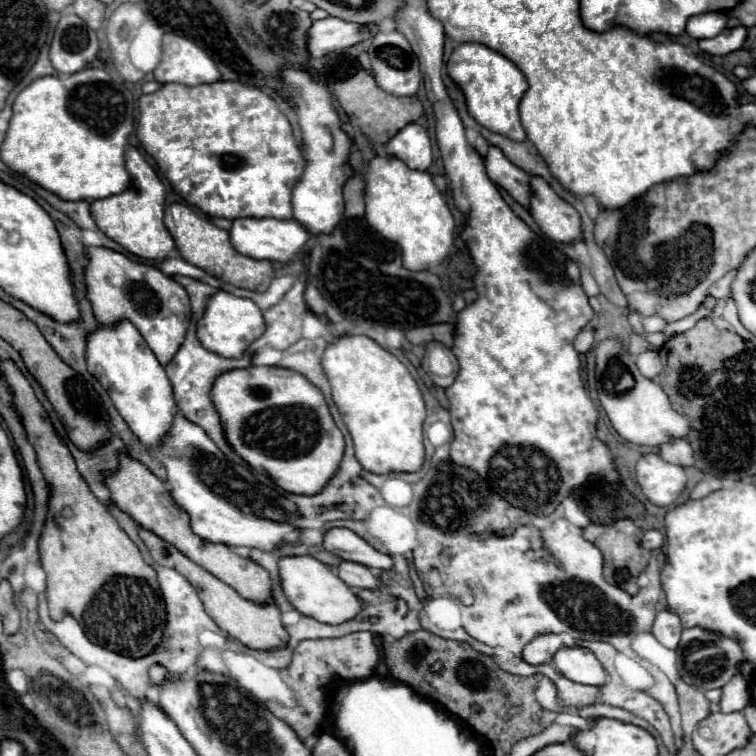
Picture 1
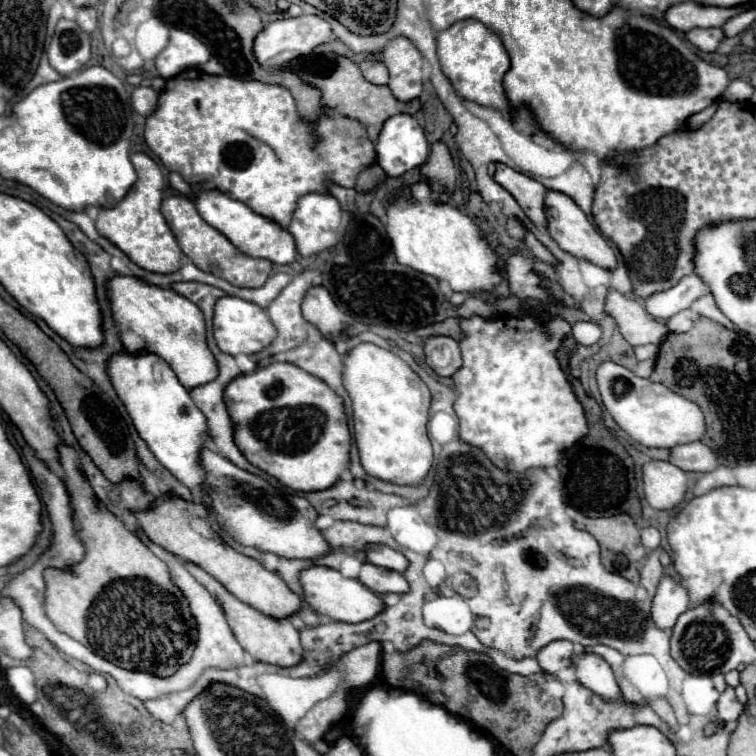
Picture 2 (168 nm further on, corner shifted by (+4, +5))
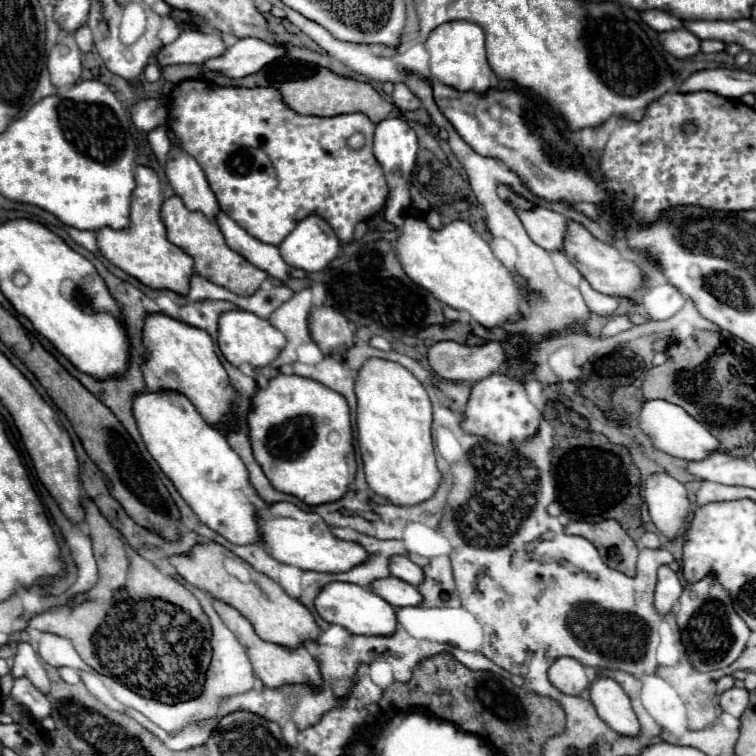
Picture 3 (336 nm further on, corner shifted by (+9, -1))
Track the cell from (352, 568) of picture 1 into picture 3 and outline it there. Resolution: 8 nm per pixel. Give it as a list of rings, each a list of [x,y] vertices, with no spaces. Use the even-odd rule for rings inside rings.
[[[397,577],[379,579],[371,585],[371,589],[397,609],[399,607],[417,607],[423,603],[423,595],[417,591],[417,587],[405,583]]]

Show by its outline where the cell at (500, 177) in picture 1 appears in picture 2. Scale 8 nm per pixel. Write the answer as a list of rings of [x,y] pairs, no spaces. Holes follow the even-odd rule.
[[[496,163],[494,179],[518,201],[518,205],[534,225],[538,227],[546,225],[546,217],[544,217],[546,187],[542,183],[504,163]]]

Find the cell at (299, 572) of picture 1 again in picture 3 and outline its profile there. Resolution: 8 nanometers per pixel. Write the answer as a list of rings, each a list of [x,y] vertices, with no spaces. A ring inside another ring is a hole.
[[[335,581],[335,583],[325,585],[325,589],[315,599],[315,609],[325,621],[329,621],[333,625],[341,625],[341,627],[345,627],[347,631],[351,631],[355,635],[389,637],[397,629],[395,607],[389,605],[379,595],[375,595],[369,587],[359,587],[359,585],[353,585],[353,583]]]

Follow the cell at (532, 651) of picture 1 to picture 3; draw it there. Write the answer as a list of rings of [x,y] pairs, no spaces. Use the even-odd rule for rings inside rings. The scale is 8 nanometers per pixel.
[[[561,657],[557,659],[551,669],[549,669],[549,681],[563,693],[567,695],[585,695],[591,687],[587,675],[585,675],[585,667],[581,663],[577,663],[575,659],[569,657]]]

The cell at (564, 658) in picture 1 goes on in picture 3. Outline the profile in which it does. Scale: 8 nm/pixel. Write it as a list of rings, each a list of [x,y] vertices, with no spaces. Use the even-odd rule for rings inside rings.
[[[599,677],[599,681],[593,683],[589,689],[589,699],[599,717],[619,735],[637,737],[641,733],[631,701],[617,681],[609,677]]]

